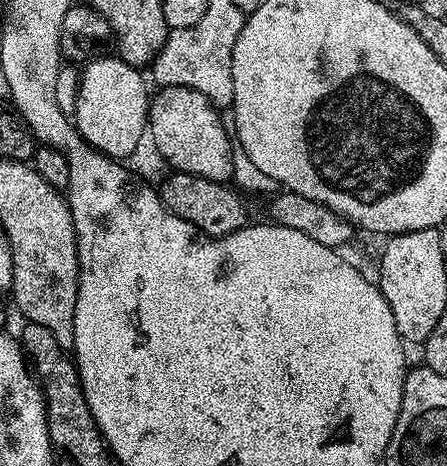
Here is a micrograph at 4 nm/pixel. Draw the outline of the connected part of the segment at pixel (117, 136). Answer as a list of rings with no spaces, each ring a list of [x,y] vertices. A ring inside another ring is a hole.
[[[118,56],[110,57],[97,57],[83,67],[74,123],[89,147],[112,159],[127,160],[147,133],[150,91],[139,69]]]

